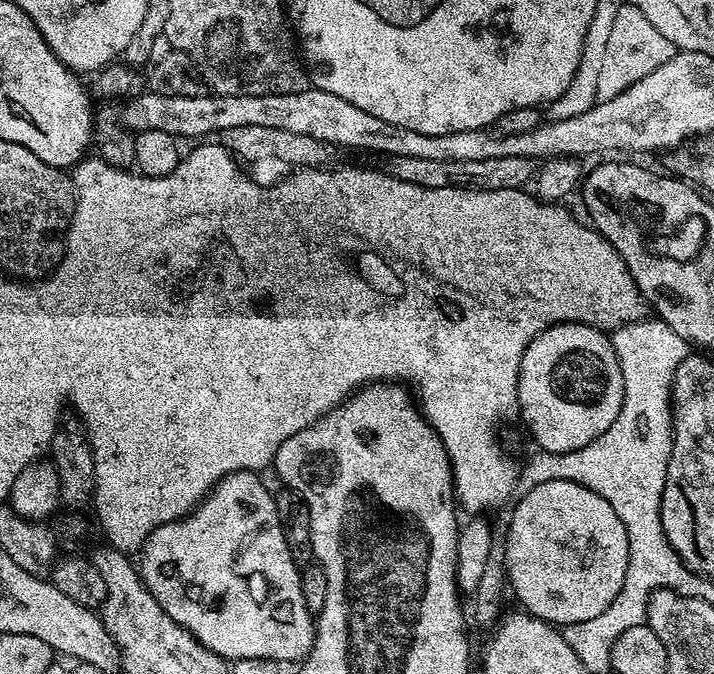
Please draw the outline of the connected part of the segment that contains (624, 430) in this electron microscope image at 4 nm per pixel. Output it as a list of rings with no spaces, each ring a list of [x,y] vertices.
[[[641,318],[629,324],[623,324],[622,327],[611,329],[610,332],[614,354],[622,366],[624,401],[622,410],[618,410],[618,418],[614,418],[614,422],[610,422],[610,430],[606,430],[600,436],[600,494],[602,494],[602,498],[606,498],[606,502],[610,502],[610,506],[614,506],[614,514],[618,514],[618,518],[622,518],[622,520],[656,520],[656,500],[660,500],[660,484],[664,484],[664,456],[669,456],[672,452],[672,383],[678,366],[690,354],[690,345],[687,340],[682,338],[682,334],[674,334],[674,330],[670,330],[670,326],[666,326],[666,322],[662,319],[648,319]]]

